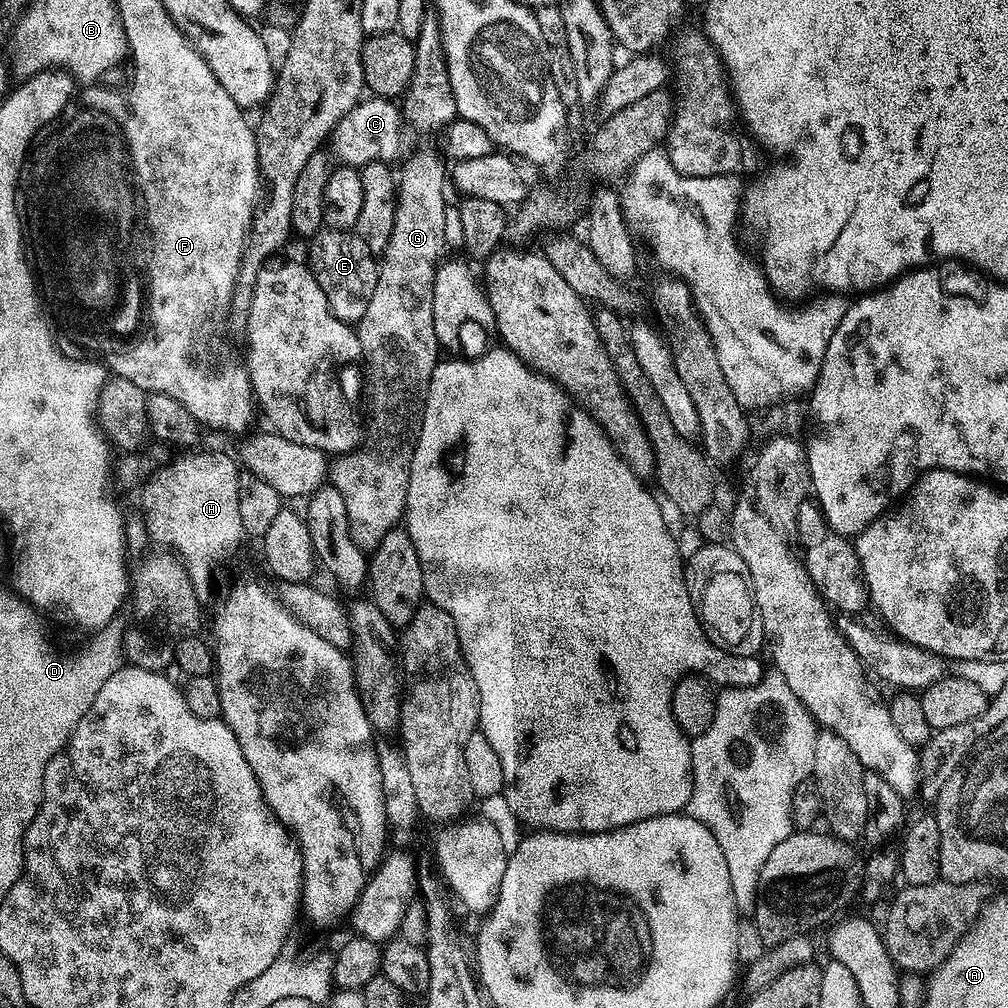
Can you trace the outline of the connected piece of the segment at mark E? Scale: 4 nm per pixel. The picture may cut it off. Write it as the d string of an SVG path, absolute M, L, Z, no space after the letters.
M333 227L322 228L313 236L309 245L308 265L315 274L315 280L322 287L331 312L340 321L359 323L366 312L366 306L369 305L374 287L377 286L379 263L375 253L372 253L365 240L355 231Z

